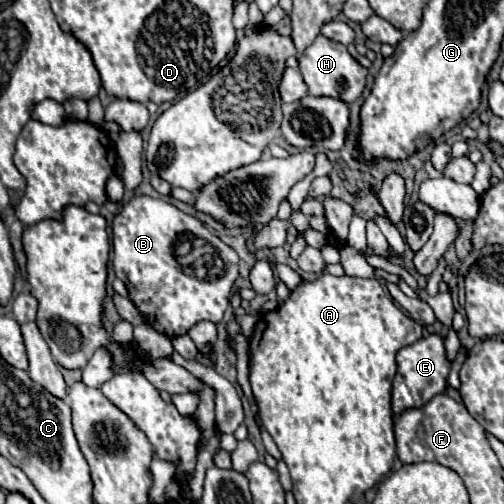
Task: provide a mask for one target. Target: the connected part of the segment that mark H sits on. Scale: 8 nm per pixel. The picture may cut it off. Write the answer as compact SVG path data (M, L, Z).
M317 35L315 41L305 51L299 53L297 61L299 61L299 71L303 75L303 81L307 83L309 95L315 95L315 97L327 95L327 97L337 97L337 99L351 103L357 97L361 97L361 93L365 89L367 69L361 67L351 57L351 53L347 51L347 47L343 43L327 39L325 35Z

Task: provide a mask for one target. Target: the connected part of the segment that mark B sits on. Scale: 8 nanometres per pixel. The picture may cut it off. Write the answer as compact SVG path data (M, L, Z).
M135 195L129 203L121 205L113 219L113 271L117 279L127 285L127 299L137 307L147 325L171 339L185 335L195 323L203 319L213 323L223 319L223 313L229 307L233 283L239 275L237 265L239 257L229 245L225 245L199 219L183 213L163 199Z

